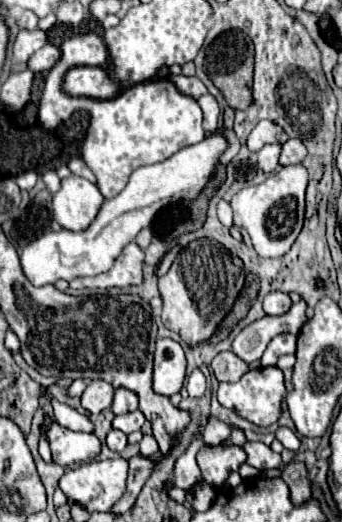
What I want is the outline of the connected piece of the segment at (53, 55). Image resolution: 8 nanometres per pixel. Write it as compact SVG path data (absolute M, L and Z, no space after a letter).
M45 44L41 50L37 50L37 52L29 58L27 66L29 66L29 70L31 70L31 72L39 74L39 72L45 72L45 70L53 68L53 66L57 64L57 60L59 60L59 58L61 58L59 48L57 48L57 46L53 46L53 44Z

